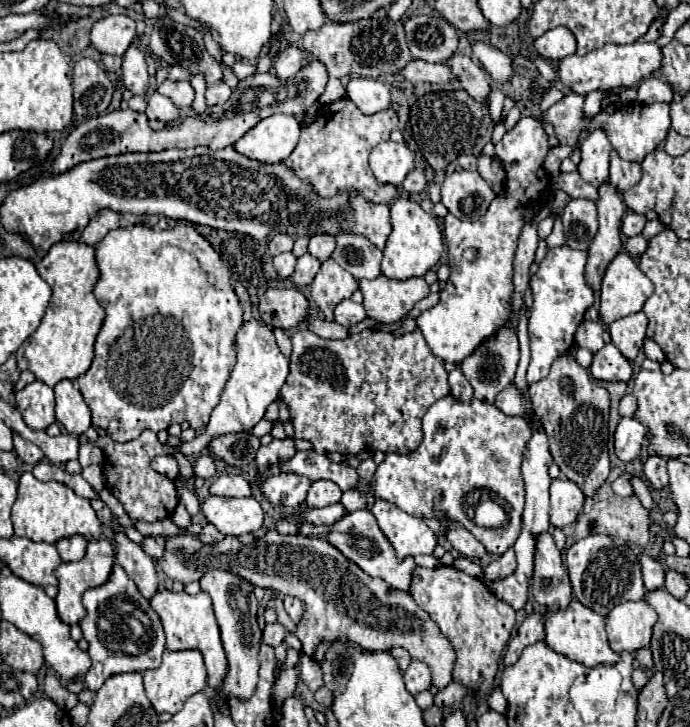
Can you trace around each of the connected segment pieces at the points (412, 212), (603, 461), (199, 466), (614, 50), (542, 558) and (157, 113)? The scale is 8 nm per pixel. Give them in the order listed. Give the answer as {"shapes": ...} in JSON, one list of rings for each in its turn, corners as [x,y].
{"shapes":[[[[400,197],[394,201],[390,217],[392,217],[392,233],[384,247],[382,273],[396,281],[424,277],[426,271],[430,271],[440,261],[442,251],[444,251],[442,231],[440,231],[436,219],[432,215],[428,215],[418,203],[414,203],[412,199],[406,199],[406,197]]],[[[572,353],[560,355],[548,373],[548,377],[532,383],[528,395],[534,403],[536,415],[542,419],[546,435],[550,439],[550,453],[562,475],[574,481],[582,493],[590,499],[606,483],[610,461],[608,461],[608,409],[610,395],[600,387],[590,373],[576,361]]],[[[210,453],[200,455],[200,457],[194,461],[194,473],[196,473],[196,477],[204,477],[204,479],[214,477],[214,471],[216,471],[216,463],[214,463],[214,461],[216,461],[216,459],[214,459]]],[[[630,43],[630,45],[604,45],[584,57],[572,55],[560,61],[560,81],[570,87],[574,93],[578,95],[588,95],[592,91],[618,91],[618,89],[628,89],[638,85],[642,79],[654,75],[660,65],[662,65],[664,53],[662,47],[658,47],[656,43]]],[[[550,531],[536,535],[532,593],[548,609],[564,609],[572,599],[572,585],[562,567],[562,553],[556,549]]],[[[152,93],[148,97],[148,107],[146,107],[146,117],[148,119],[158,119],[164,125],[172,125],[174,121],[178,121],[182,117],[180,107],[176,107],[168,97],[160,95],[160,93]]]]}

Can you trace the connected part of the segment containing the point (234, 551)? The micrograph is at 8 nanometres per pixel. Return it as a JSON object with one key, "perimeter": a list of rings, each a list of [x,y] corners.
{"perimeter":[[[268,531],[250,545],[240,543],[236,537],[224,537],[220,545],[208,547],[200,545],[198,537],[182,533],[168,539],[160,567],[172,581],[183,584],[199,580],[212,567],[228,571],[232,568],[232,573],[254,586],[298,597],[304,603],[304,617],[298,623],[296,637],[302,641],[302,649],[308,657],[314,657],[320,643],[334,641],[338,637],[346,637],[348,641],[352,639],[352,643],[368,651],[392,651],[402,647],[412,659],[430,667],[434,687],[444,689],[452,683],[456,651],[428,613],[422,611],[408,593],[388,589],[382,579],[368,577],[356,563],[346,559],[324,539]]]}

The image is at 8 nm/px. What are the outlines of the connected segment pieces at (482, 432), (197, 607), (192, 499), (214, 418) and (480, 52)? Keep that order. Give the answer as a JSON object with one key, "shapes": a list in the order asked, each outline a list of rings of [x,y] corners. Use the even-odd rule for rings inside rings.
{"shapes":[[[[446,395],[438,399],[426,411],[422,419],[422,431],[424,431],[424,439],[416,451],[408,455],[398,455],[398,453],[386,455],[386,459],[378,465],[374,473],[374,481],[370,483],[370,493],[376,499],[384,499],[410,515],[424,517],[436,535],[444,535],[442,521],[448,519],[448,521],[454,521],[466,527],[486,547],[490,555],[506,553],[514,545],[516,537],[520,535],[520,521],[522,521],[522,509],[524,509],[524,481],[522,481],[520,465],[522,465],[522,453],[532,435],[530,425],[522,417],[504,415],[496,405],[480,401],[476,397],[470,403],[462,403],[454,399],[452,395]],[[472,489],[488,489],[496,497],[496,501],[506,509],[508,523],[502,527],[494,527],[494,529],[474,525],[474,521],[470,521],[464,509],[464,497]]],[[[158,591],[152,599],[150,599],[152,609],[160,615],[160,621],[164,625],[164,633],[166,633],[166,649],[168,651],[182,651],[182,649],[198,649],[204,655],[204,663],[208,669],[208,687],[212,691],[220,691],[226,673],[228,673],[228,657],[226,651],[222,647],[222,637],[220,637],[220,627],[216,623],[214,617],[214,609],[212,609],[212,601],[206,593],[196,593],[196,595],[188,595],[188,593],[172,593],[172,591]]],[[[178,477],[176,479],[176,485],[178,485],[178,497],[180,497],[180,503],[186,507],[186,511],[190,515],[196,515],[198,509],[200,509],[200,503],[198,503],[198,497],[186,487],[186,483]]],[[[252,319],[240,327],[240,331],[236,333],[234,345],[236,345],[236,365],[230,373],[230,379],[224,385],[220,403],[212,411],[210,423],[206,425],[206,429],[192,443],[180,445],[182,455],[198,457],[200,453],[206,451],[206,447],[210,445],[212,439],[216,439],[220,435],[250,431],[260,419],[264,419],[268,405],[280,397],[280,389],[286,383],[290,369],[288,369],[288,359],[276,347],[272,329],[268,329],[268,325]]],[[[480,41],[480,43],[474,43],[472,45],[474,49],[474,55],[480,59],[482,67],[490,73],[490,77],[500,83],[500,85],[506,85],[512,77],[512,61],[508,55],[504,55],[500,49]]]]}

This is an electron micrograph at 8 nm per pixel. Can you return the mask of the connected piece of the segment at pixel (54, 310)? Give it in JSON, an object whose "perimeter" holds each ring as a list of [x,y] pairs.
{"perimeter":[[[76,241],[56,243],[38,263],[38,273],[52,287],[52,299],[40,327],[20,345],[16,359],[20,371],[32,371],[38,381],[54,387],[62,379],[82,377],[94,359],[94,339],[104,321],[104,309],[92,295],[96,283],[94,247]]]}

